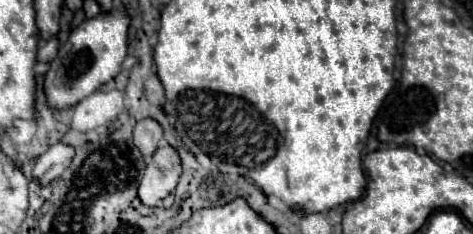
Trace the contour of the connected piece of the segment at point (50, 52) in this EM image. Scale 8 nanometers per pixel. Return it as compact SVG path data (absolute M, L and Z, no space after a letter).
M58 36L44 40L38 48L38 62L50 62L58 54Z

